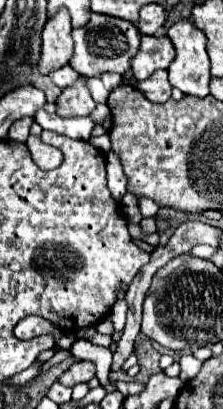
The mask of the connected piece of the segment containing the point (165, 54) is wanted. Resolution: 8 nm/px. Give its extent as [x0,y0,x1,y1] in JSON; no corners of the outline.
[131,36,173,80]

